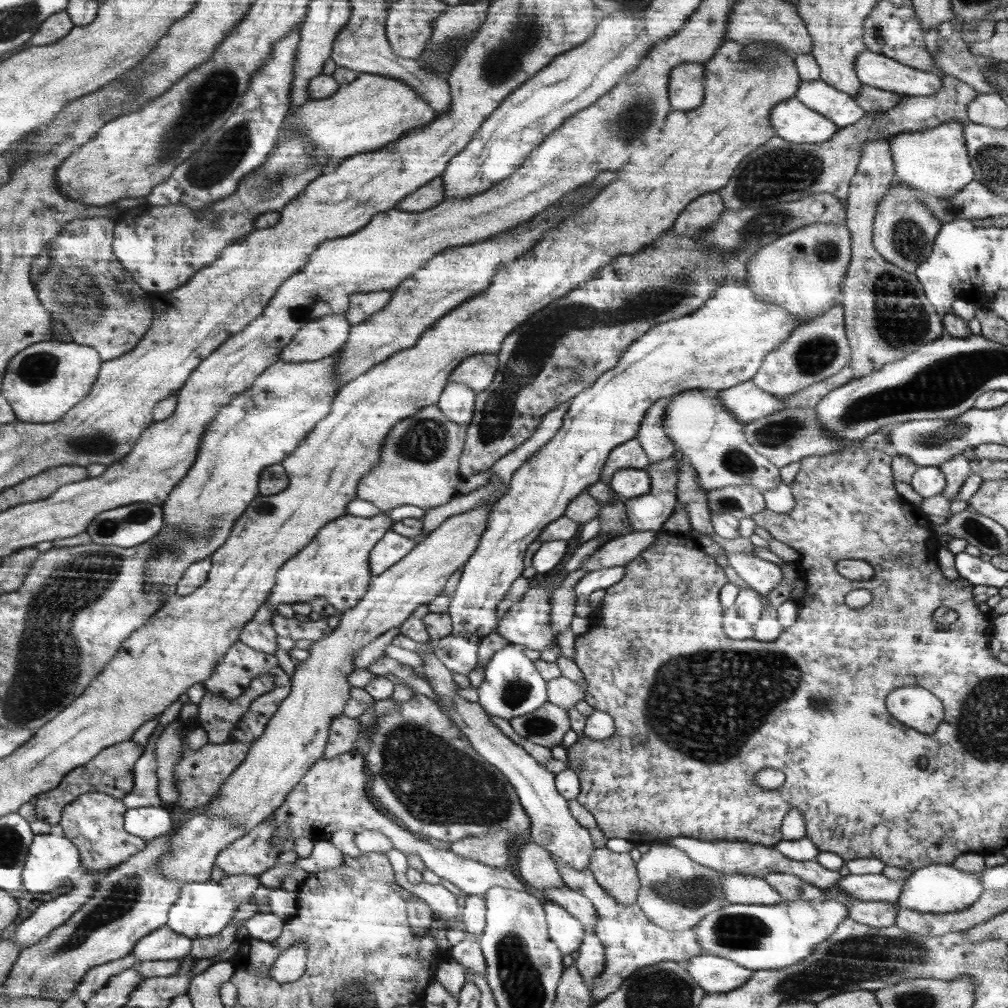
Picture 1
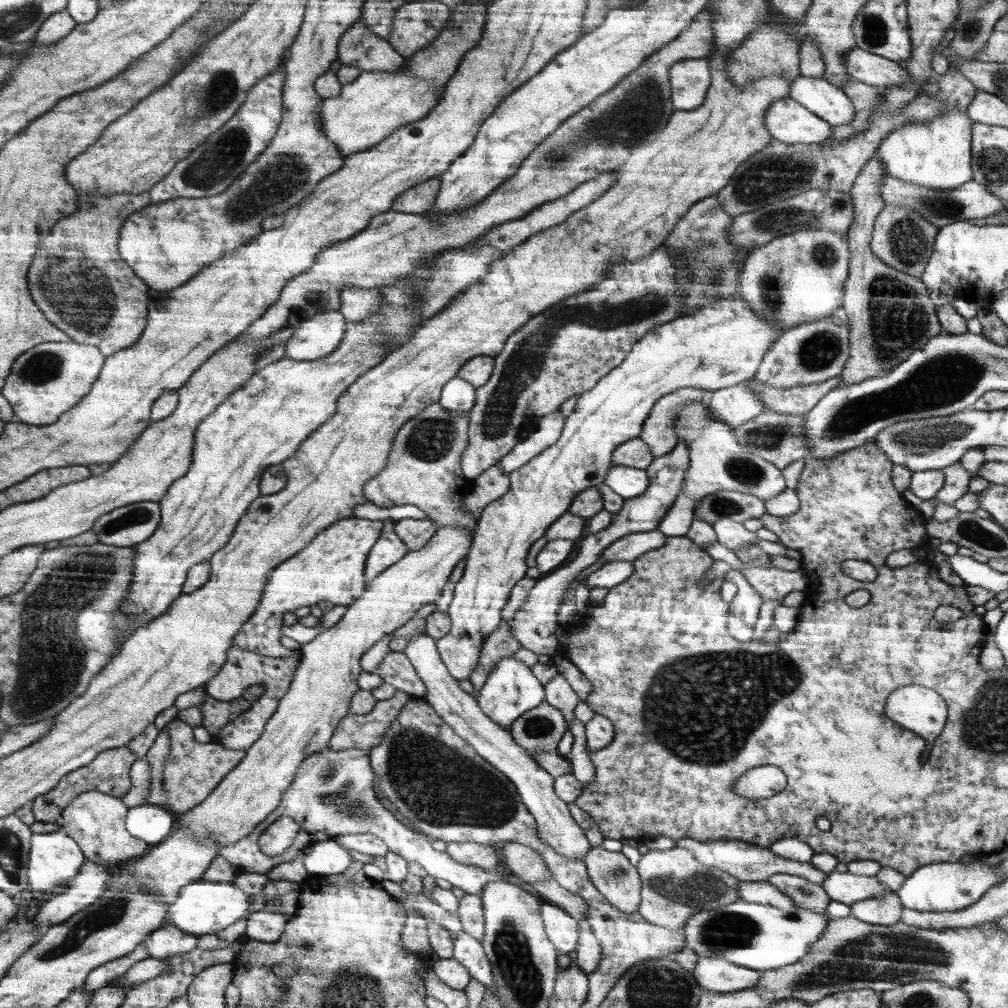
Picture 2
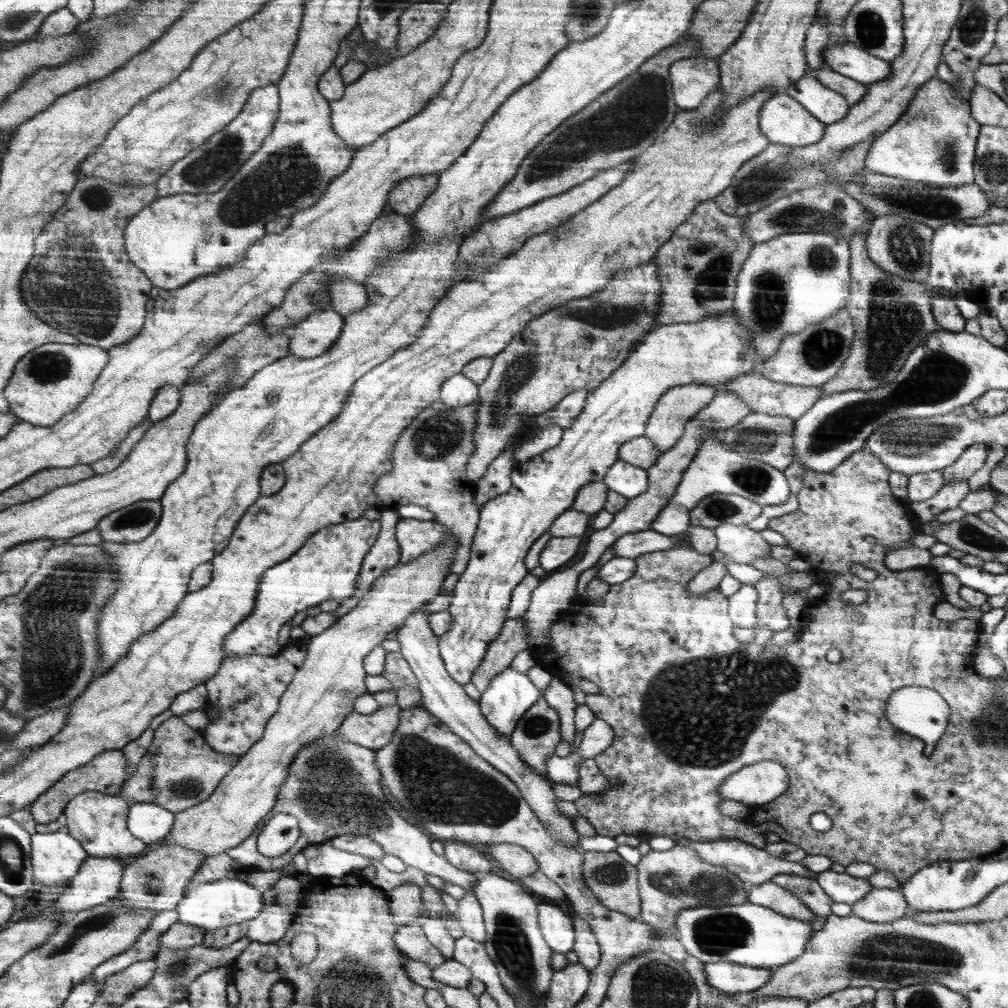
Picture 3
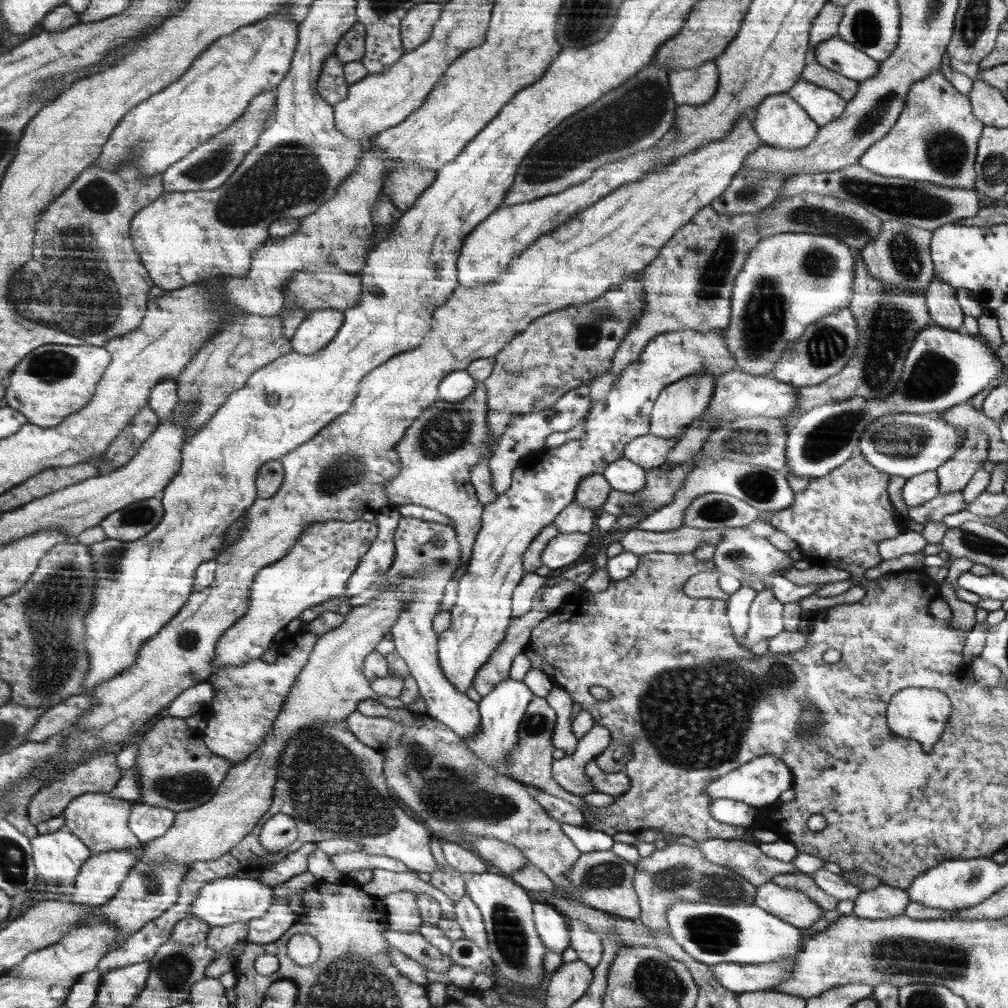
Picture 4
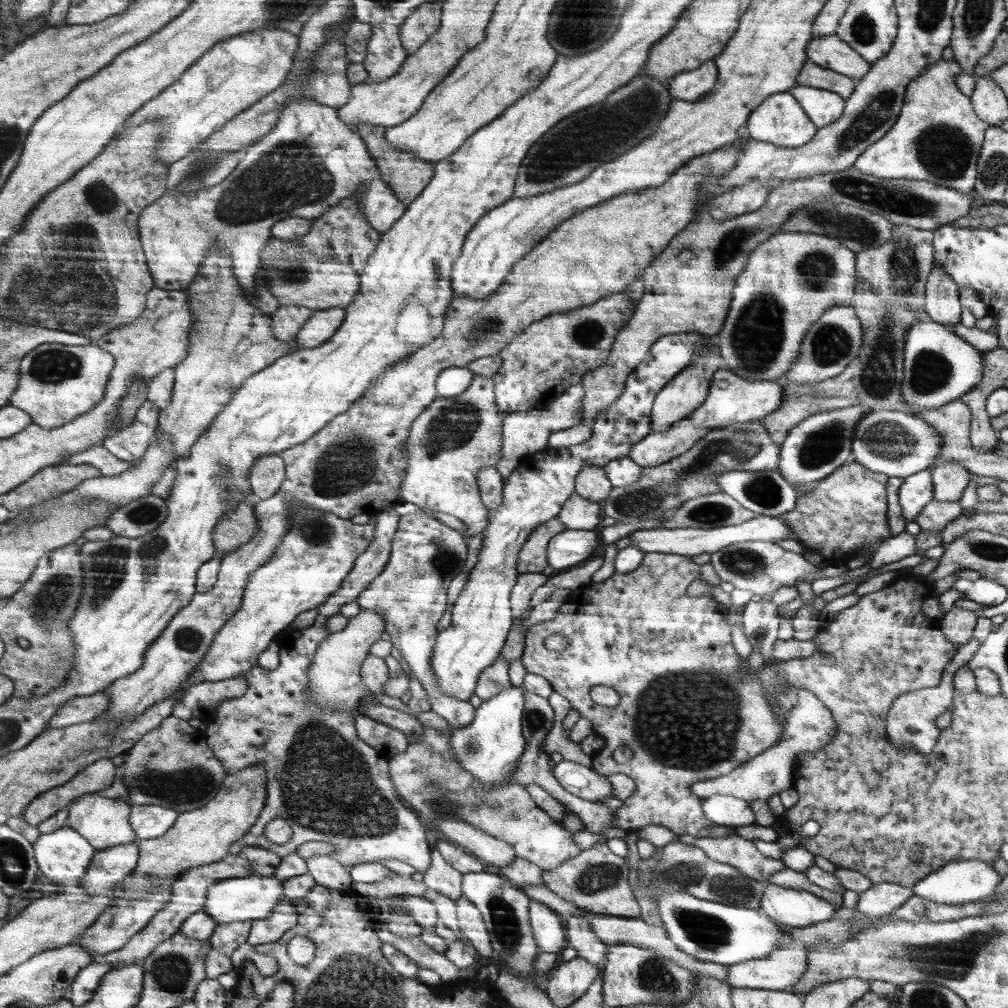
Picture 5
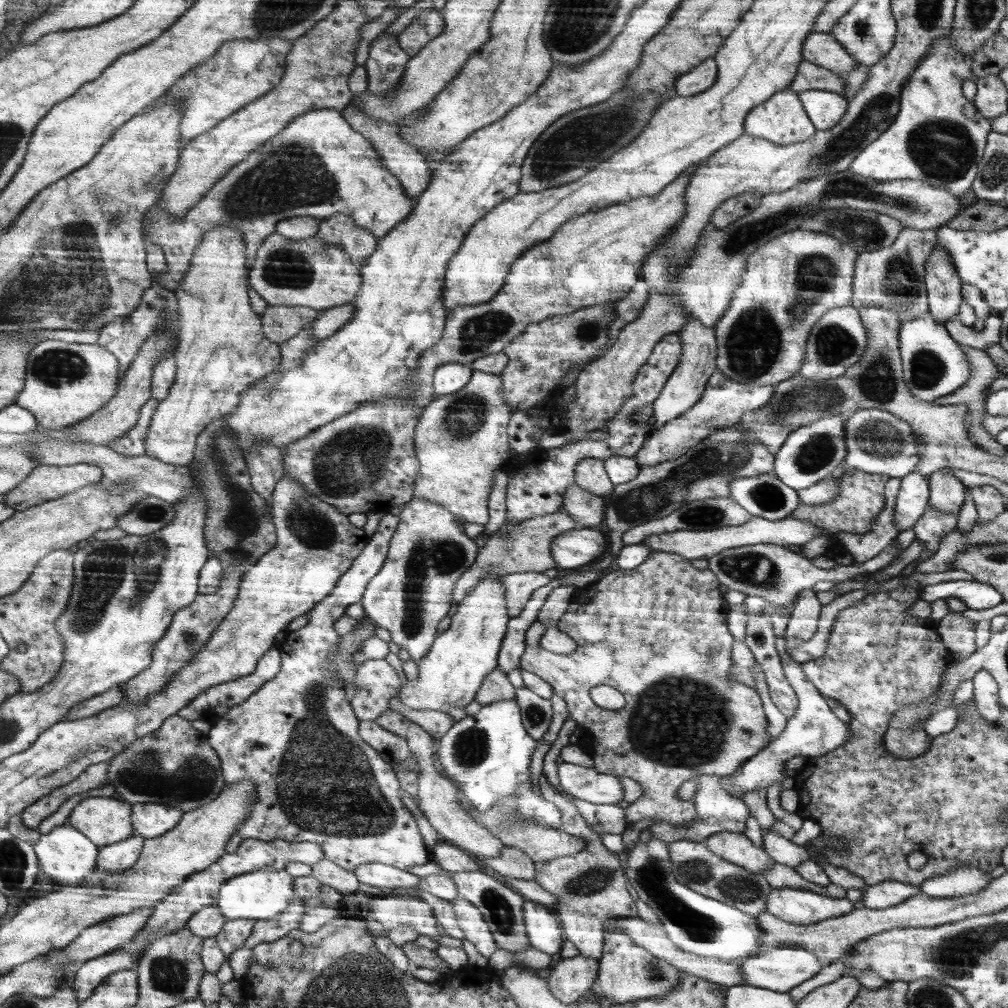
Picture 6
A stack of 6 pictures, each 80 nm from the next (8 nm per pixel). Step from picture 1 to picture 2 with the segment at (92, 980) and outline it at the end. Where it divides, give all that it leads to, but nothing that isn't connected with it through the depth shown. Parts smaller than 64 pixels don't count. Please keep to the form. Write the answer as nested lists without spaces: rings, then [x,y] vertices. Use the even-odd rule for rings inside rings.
[[[142,941],[134,951],[119,959],[111,960],[110,963],[101,964],[94,971],[91,971],[83,987],[90,992],[104,988],[121,974],[124,974],[131,966],[148,957],[149,952],[146,950],[145,942]]]

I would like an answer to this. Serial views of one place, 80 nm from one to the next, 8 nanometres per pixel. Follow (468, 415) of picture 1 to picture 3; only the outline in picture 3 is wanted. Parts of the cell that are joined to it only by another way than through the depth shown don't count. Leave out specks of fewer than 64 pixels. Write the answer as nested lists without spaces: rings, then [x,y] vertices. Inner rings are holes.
[[[462,373],[452,375],[439,392],[439,401],[448,406],[461,407],[479,398],[479,385]]]

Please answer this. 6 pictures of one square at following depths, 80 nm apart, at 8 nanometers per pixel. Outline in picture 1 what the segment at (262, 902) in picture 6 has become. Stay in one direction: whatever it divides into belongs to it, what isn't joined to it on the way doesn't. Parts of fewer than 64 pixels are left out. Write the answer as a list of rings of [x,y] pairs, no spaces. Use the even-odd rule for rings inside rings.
[[[217,881],[189,882],[186,886],[182,886],[179,900],[172,904],[171,910],[168,911],[166,926],[191,939],[218,935],[229,925],[238,907],[227,889]]]

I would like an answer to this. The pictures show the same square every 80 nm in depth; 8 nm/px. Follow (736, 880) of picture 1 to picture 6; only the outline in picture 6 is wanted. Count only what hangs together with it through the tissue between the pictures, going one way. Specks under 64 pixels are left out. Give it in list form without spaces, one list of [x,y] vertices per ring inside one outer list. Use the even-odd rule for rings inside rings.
[[[786,887],[773,888],[766,911],[789,923],[807,925],[835,919],[852,910],[853,902],[848,897],[822,896],[808,889]]]

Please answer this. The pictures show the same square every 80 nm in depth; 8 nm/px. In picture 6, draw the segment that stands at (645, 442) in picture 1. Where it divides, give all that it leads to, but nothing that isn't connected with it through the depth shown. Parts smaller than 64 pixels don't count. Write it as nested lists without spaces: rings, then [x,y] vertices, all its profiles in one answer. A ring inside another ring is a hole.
[[[690,316],[683,330],[678,332],[683,338],[682,359],[678,366],[672,371],[666,386],[663,387],[658,399],[655,399],[652,414],[651,431],[660,430],[666,423],[678,418],[683,412],[690,410],[703,396],[712,374],[718,370],[715,359],[718,358],[718,338],[715,329],[705,327],[698,319]]]

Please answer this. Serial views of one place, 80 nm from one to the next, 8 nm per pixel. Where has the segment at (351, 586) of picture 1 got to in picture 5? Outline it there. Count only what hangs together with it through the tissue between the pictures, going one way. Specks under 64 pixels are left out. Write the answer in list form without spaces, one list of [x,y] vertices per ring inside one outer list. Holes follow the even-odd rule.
[[[296,505],[291,516],[290,535],[266,564],[258,566],[243,593],[242,606],[216,632],[208,652],[198,663],[191,684],[219,682],[243,676],[259,660],[281,630],[285,630],[302,613],[324,604],[329,596],[340,590],[344,578],[354,568],[358,556],[374,540],[370,523],[354,524],[329,512],[308,505]]]

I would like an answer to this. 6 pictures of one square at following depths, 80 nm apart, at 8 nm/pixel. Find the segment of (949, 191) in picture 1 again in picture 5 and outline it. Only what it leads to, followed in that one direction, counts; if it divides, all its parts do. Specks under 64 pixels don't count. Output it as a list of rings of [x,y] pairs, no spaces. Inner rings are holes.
[[[941,59],[907,88],[906,102],[895,126],[875,144],[872,144],[859,156],[854,166],[860,172],[866,172],[884,179],[908,179],[914,181],[928,181],[946,188],[968,194],[968,190],[975,188],[976,160],[979,160],[983,148],[984,134],[990,124],[980,120],[979,115],[972,110],[971,98],[964,96],[954,76],[963,74],[960,64],[956,60]]]

